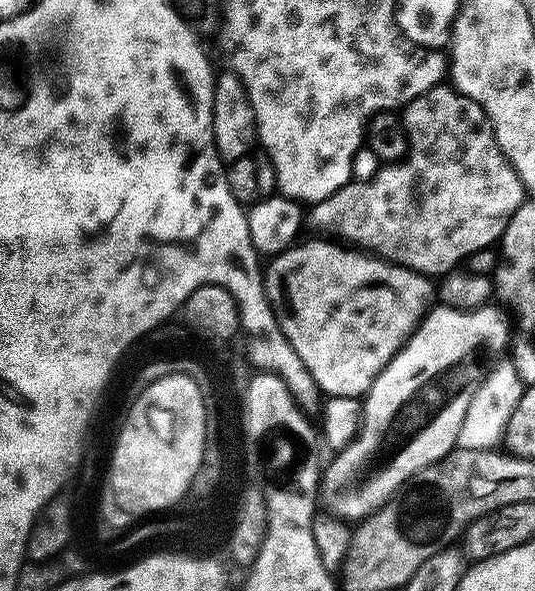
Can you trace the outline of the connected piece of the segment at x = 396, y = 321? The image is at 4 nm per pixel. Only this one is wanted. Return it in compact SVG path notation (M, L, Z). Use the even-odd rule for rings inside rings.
M333 239L317 240L321 241L302 240L277 254L271 261L273 273L266 272L263 280L283 335L306 365L320 392L325 395L334 392L333 369L338 369L349 376L341 381L340 396L356 398L361 381L362 386L372 385L385 369L385 364L413 336L413 330L420 325L422 317L430 308L429 296L433 289L429 286L430 278L424 273L405 269L402 265L392 264L376 255L350 251L344 244Z

